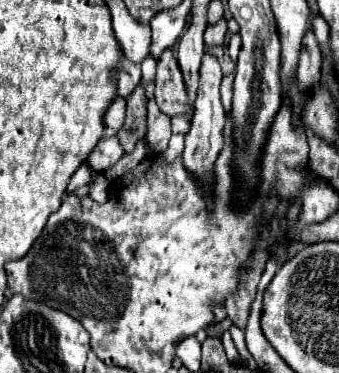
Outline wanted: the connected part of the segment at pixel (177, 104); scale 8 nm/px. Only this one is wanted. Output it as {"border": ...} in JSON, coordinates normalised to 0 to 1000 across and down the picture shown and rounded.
{"border":[[[504,131],[481,137],[463,164],[457,271],[493,314],[516,314],[534,308],[534,298],[552,298],[552,244],[540,228],[540,201]]]}

